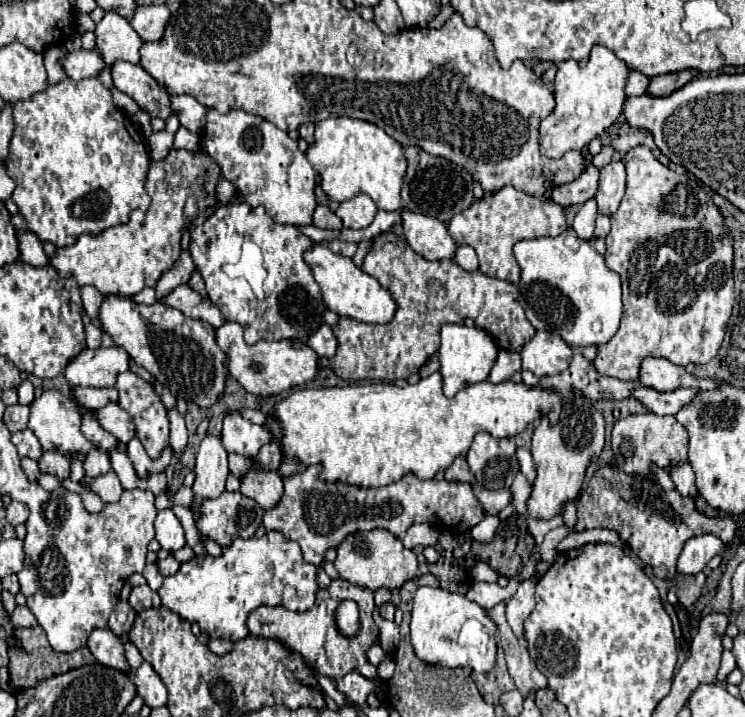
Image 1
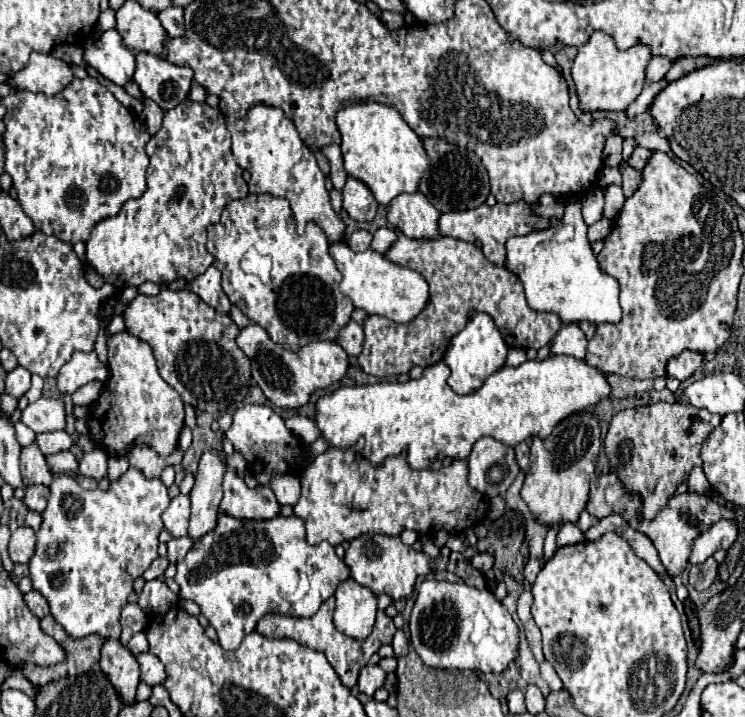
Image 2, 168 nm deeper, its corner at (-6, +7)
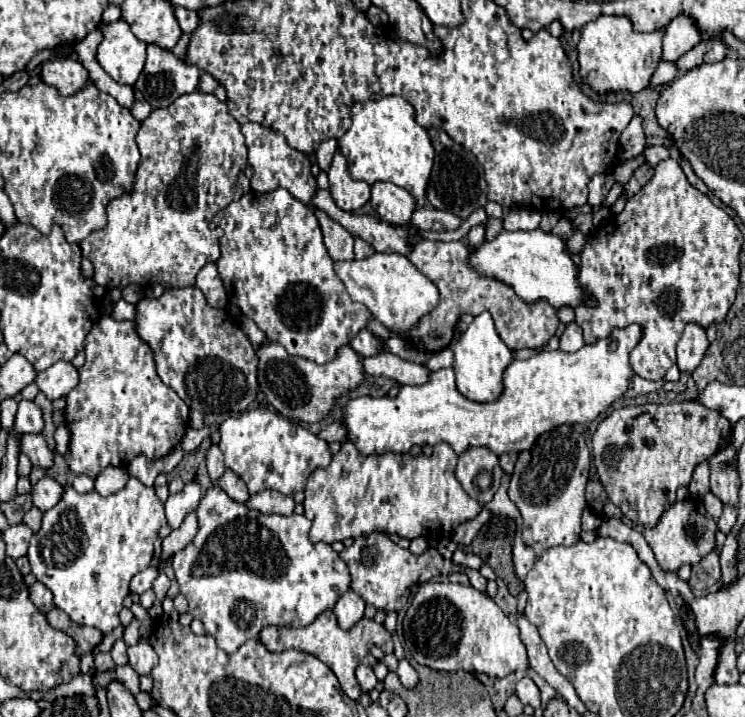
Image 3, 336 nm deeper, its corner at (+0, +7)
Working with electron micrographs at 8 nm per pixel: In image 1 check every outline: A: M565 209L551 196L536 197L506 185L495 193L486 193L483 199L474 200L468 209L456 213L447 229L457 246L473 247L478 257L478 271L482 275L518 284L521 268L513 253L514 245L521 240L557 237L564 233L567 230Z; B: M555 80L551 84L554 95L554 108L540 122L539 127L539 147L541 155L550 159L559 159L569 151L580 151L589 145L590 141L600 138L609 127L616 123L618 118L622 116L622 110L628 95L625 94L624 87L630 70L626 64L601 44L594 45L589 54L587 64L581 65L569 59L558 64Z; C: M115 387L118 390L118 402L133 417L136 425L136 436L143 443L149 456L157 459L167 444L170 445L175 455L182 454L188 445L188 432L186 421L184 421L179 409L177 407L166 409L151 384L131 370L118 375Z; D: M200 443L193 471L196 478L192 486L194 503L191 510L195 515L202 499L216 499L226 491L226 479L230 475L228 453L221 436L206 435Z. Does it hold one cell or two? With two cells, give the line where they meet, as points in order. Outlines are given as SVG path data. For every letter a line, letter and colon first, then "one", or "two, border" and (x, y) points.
A: one
B: one
C: two, border (167, 409), (166, 416), (169, 423), (168, 443)
D: one

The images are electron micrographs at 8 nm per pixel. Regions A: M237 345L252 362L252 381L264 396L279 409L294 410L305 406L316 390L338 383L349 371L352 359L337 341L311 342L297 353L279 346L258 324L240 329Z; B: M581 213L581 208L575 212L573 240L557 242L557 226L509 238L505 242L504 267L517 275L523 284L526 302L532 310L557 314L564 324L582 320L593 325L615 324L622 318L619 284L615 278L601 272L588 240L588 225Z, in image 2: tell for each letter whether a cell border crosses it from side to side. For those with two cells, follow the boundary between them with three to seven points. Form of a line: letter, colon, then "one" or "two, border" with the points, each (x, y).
A: one
B: one

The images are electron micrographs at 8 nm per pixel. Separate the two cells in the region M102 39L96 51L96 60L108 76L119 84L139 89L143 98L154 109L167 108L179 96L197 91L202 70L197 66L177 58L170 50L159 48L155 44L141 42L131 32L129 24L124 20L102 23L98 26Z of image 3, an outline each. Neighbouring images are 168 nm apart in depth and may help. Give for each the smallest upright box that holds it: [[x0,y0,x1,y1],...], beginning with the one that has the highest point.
[[96,20,148,87],[134,44,202,109]]

